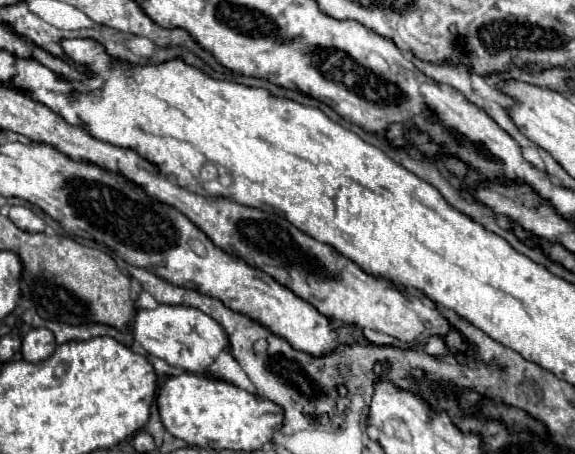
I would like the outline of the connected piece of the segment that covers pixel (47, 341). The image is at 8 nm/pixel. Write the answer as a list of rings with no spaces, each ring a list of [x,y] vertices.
[[[44,327],[32,329],[22,341],[22,357],[26,361],[38,363],[38,361],[44,361],[46,357],[50,357],[54,347],[56,347],[56,341],[54,341],[54,335],[50,333],[50,329],[44,329]]]

